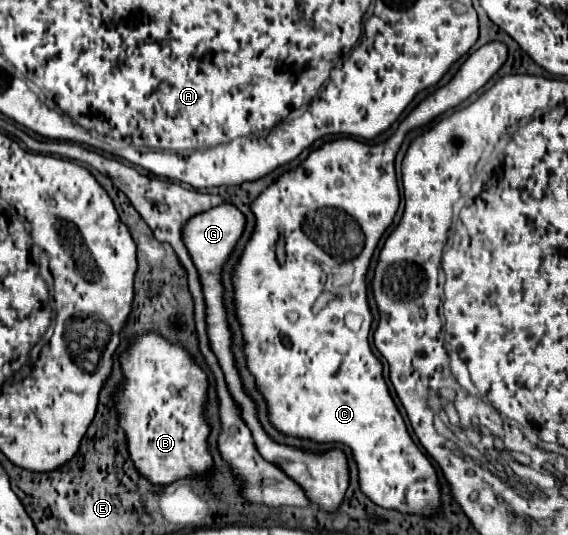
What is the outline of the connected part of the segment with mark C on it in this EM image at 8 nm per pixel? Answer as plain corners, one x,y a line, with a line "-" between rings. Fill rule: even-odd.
503,42
483,44
461,64
457,74
445,86
429,94
407,114
407,118
399,124
397,132
389,140
381,144
365,144
353,138
331,140
321,148
317,148
315,152
311,152
309,158
299,168
283,174
275,184
271,184
265,192
261,192
261,196
251,204
251,210
255,212
255,218
257,218
257,226
241,256
241,262
235,268
235,304
237,304
239,322
243,326
243,338
247,342
245,344
247,366
255,374
257,386
269,404
269,418
273,426
287,436
313,438
317,442
351,448
355,462
359,466
361,490
365,492
365,496
369,496
375,504
383,508
395,508
399,512
431,516
441,504
435,468
431,466
429,458
417,448
417,444
411,440
407,426
383,380
383,364
379,362
379,358
373,354
369,346
369,328
373,318
367,306
363,276
367,272
369,260
377,248
379,238
389,228
399,208
395,156
409,130
419,128
431,122
433,118
437,118
439,114
443,114
445,110
459,106
473,92
483,88
487,80
503,66
505,60
507,60
507,46
-
349,216
353,216
361,224
361,230
365,234
365,246
361,242
363,240
361,234
357,234
359,232
357,222
351,220
-
329,254
337,262
351,260
359,254
355,258
355,278
351,280
351,284
333,288
331,280
333,280
333,270
337,268
337,262
-
323,294
325,298
329,298
327,304
317,312
313,312
315,302
-
349,312
365,314
365,322
357,332
345,326
345,316

